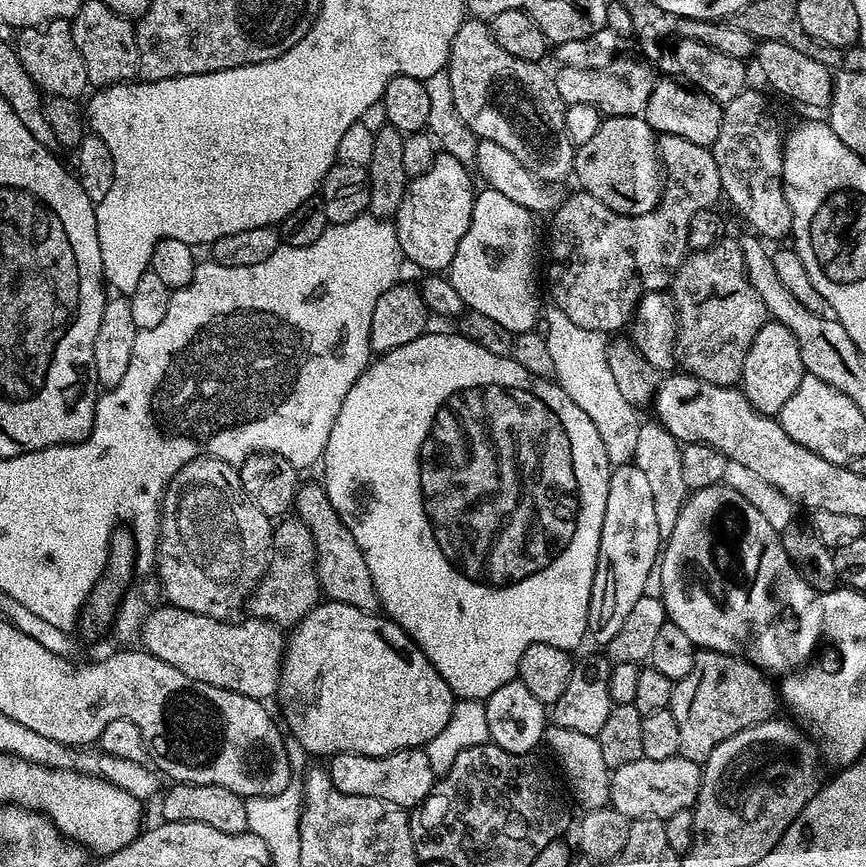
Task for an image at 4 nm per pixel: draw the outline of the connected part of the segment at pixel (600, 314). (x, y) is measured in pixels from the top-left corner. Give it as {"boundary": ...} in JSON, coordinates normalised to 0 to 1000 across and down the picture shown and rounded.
{"boundary":[[[769,155],[759,156],[758,176],[762,180],[764,220],[755,242],[740,249],[719,249],[704,242],[704,238],[695,238],[695,233],[679,221],[665,219],[662,226],[655,225],[647,239],[636,246],[637,260],[633,263],[633,328],[637,331],[636,345],[655,367],[677,381],[706,385],[715,378],[724,379],[730,363],[734,361],[734,349],[746,339],[766,337],[775,329],[776,319],[796,290],[797,251],[801,251],[806,242],[830,236],[834,195],[824,187],[821,171],[792,164],[792,159],[783,159],[783,155]]]}

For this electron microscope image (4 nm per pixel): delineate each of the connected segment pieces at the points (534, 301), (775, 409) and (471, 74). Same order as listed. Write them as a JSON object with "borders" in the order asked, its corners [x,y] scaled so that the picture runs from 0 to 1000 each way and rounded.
{"borders":[[[[559,215],[550,221],[550,232],[547,233],[547,242],[543,251],[543,265],[538,265],[538,270],[533,270],[533,279],[529,279],[529,293],[524,293],[524,302],[515,311],[517,324],[524,330],[524,334],[529,334],[529,344],[533,344],[537,356],[545,356],[555,362],[561,362],[576,375],[582,376],[584,381],[592,385],[615,382],[618,369],[626,362],[626,349],[624,351],[624,332],[619,329],[619,254],[620,250],[612,243],[607,242],[607,238],[598,238],[598,233],[592,233],[590,228],[584,228],[580,224],[575,224],[575,219]]],[[[888,368],[871,385],[871,394],[866,394],[866,404],[861,408],[861,418],[857,422],[853,446],[859,457],[875,474],[887,480],[896,480],[903,468],[921,450],[921,441],[931,433],[926,422],[926,408],[921,408],[921,394],[917,394],[917,385],[908,381],[897,369]]],[[[548,21],[537,22],[536,28],[529,30],[529,39],[524,39],[515,75],[524,121],[543,151],[555,161],[575,164],[575,168],[589,173],[589,178],[594,178],[594,182],[598,182],[598,187],[603,187],[603,191],[607,191],[607,196],[612,196],[612,201],[622,208],[648,210],[662,202],[663,167],[654,150],[654,121],[644,108],[639,84],[624,77],[628,76],[613,69],[594,67],[594,62],[584,62],[584,58],[570,48],[567,31]]]]}

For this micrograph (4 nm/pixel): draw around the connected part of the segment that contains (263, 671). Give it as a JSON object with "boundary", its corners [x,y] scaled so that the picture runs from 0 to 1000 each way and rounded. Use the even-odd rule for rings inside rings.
{"boundary":[[[188,699],[170,707],[169,714],[159,730],[165,751],[182,758],[187,764],[201,768],[201,773],[210,773],[215,782],[224,782],[224,787],[242,787],[242,791],[252,791],[256,796],[270,796],[270,800],[279,800],[284,805],[308,809],[308,803],[318,804],[323,792],[323,768],[328,764],[328,745],[330,734],[324,721],[312,715],[286,713],[283,720],[248,715],[233,708],[216,706],[209,701]]]}

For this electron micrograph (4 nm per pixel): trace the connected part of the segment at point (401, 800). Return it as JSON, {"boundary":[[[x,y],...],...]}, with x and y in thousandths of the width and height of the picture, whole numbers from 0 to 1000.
{"boundary":[[[490,863],[460,865],[449,872],[411,872],[406,867],[396,867],[378,878],[376,889],[395,916],[441,920],[468,934],[486,927],[499,913],[499,907],[506,899]]]}

